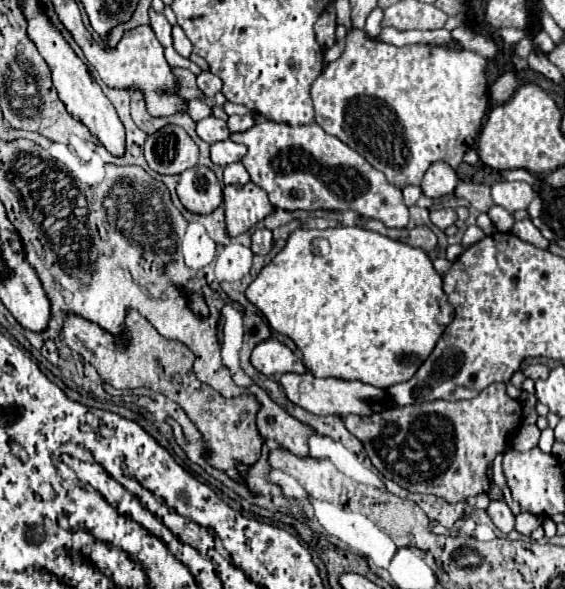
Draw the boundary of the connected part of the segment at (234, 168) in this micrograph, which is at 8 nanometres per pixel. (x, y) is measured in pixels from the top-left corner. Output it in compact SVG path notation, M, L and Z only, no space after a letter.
M241 162L225 166L225 184L247 184L249 182L249 172Z

